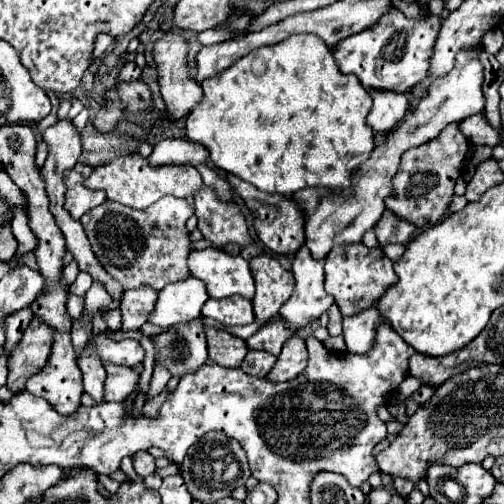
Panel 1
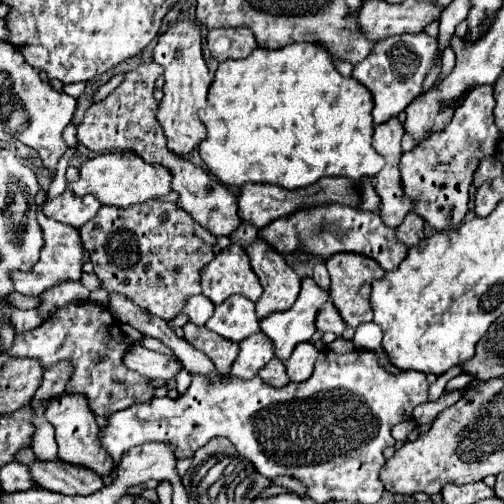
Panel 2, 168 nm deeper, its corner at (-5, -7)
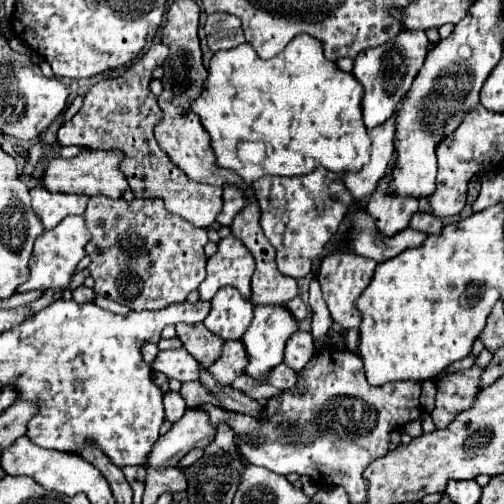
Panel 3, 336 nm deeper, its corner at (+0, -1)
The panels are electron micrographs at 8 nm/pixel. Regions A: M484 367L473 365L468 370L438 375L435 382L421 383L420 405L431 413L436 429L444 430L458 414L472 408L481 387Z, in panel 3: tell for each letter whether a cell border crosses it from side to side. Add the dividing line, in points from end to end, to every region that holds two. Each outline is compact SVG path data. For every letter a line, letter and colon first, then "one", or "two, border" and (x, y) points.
A: two, border (435, 382), (434, 407), (431, 412)

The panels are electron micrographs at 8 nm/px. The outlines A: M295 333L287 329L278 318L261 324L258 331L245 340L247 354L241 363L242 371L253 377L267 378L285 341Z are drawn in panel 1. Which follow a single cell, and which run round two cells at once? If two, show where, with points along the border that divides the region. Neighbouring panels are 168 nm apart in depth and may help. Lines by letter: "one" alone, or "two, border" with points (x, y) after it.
A: two, border (247, 351), (263, 349), (276, 356)

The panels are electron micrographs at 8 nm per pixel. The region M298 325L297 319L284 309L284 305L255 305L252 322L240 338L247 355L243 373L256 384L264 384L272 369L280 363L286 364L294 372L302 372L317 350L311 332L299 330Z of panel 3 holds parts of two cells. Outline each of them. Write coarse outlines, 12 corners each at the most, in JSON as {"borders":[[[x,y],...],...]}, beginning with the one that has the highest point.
{"borders":[[[255,305],[242,335],[256,384],[284,361],[299,328],[284,305]],[[298,329],[286,342],[283,364],[302,372],[317,353],[311,332]]]}

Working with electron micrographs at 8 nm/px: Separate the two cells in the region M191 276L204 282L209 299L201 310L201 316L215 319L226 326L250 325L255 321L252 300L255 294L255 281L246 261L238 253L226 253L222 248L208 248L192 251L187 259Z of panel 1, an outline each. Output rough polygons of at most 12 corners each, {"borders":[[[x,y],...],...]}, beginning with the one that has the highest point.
{"borders":[[[192,251],[191,276],[209,298],[253,299],[255,281],[238,253]],[[207,299],[201,316],[226,326],[255,321],[252,300]]]}

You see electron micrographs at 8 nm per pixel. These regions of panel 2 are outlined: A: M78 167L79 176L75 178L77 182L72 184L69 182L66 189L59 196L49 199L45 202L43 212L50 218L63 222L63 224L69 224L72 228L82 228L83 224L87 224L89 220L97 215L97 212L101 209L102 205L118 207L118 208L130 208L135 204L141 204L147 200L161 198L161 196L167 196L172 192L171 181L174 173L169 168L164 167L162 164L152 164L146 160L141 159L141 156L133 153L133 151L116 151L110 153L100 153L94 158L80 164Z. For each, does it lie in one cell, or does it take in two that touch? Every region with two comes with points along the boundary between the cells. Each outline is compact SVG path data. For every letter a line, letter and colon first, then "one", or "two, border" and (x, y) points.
A: two, border (68, 189), (76, 195), (91, 193), (102, 204)

